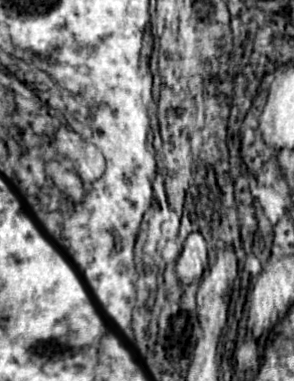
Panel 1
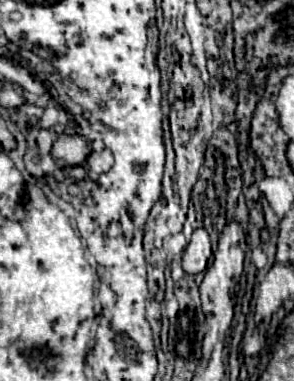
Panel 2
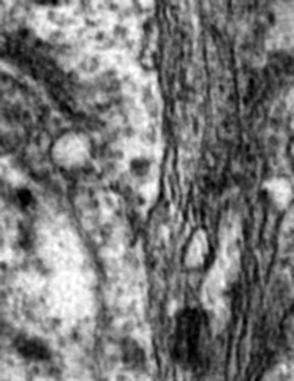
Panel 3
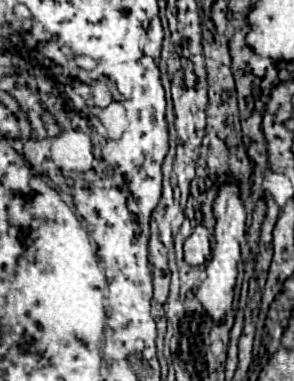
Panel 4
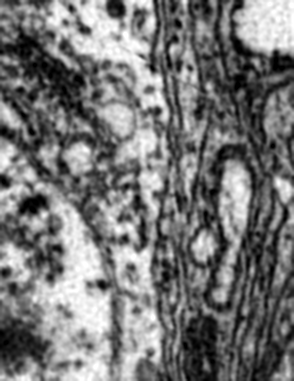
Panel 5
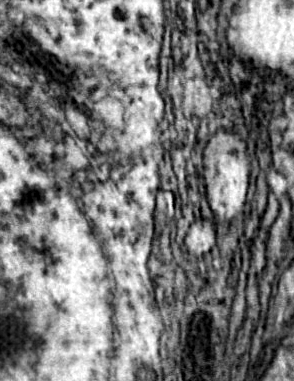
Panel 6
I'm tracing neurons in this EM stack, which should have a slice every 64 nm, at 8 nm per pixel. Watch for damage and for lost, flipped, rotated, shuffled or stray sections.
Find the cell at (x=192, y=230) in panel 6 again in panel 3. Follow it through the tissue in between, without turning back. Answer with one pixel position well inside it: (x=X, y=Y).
(x=196, y=255)

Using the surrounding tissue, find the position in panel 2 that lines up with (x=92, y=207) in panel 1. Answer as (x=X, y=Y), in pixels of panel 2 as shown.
(x=101, y=201)

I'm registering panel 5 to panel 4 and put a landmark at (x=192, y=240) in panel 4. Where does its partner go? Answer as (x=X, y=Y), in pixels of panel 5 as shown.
(x=197, y=245)

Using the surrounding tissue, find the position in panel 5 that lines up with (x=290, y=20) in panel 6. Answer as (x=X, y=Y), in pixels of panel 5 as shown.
(x=285, y=15)

